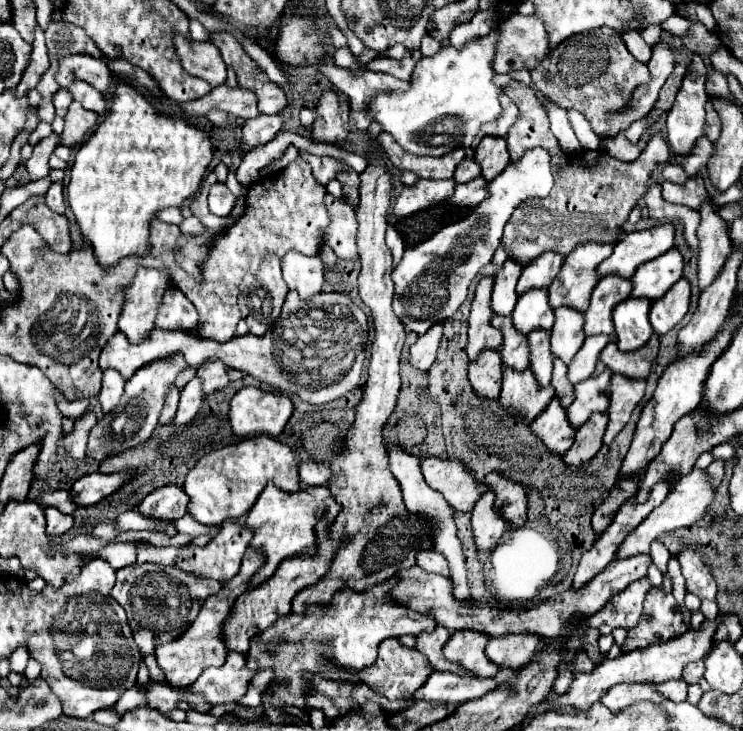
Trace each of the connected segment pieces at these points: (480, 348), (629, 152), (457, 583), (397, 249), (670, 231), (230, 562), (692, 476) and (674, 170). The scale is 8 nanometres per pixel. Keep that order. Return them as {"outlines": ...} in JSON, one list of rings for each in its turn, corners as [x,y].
{"outlines":[[[[482,278],[476,286],[476,296],[468,316],[468,346],[466,354],[470,362],[478,360],[484,350],[498,350],[502,346],[502,334],[490,326],[490,292],[494,278]]],[[[622,130],[622,134],[618,134],[618,138],[606,138],[604,144],[602,144],[602,148],[606,152],[610,152],[610,156],[616,156],[618,160],[626,160],[626,162],[638,158],[638,154],[640,154],[640,146],[632,144],[624,136],[624,130]]],[[[394,446],[390,448],[388,456],[390,456],[390,470],[396,476],[396,480],[400,484],[400,490],[402,490],[402,498],[404,498],[406,510],[410,510],[412,514],[418,514],[418,516],[426,518],[426,522],[432,526],[432,534],[434,534],[434,552],[442,554],[448,560],[454,598],[458,598],[460,602],[470,602],[470,590],[468,590],[468,582],[466,582],[466,566],[464,566],[464,558],[462,558],[460,540],[456,536],[456,524],[454,524],[454,518],[452,518],[454,510],[448,506],[448,502],[438,492],[434,492],[424,482],[424,476],[420,472],[420,458],[410,456],[410,454],[394,448]]],[[[394,222],[390,223],[387,228],[385,241],[391,251],[393,263],[396,266],[403,257],[405,244],[402,236],[400,236],[399,232],[394,228]]],[[[662,224],[642,232],[624,234],[622,240],[614,244],[612,254],[598,264],[598,276],[618,274],[630,278],[636,266],[658,258],[662,252],[668,252],[674,246],[674,226]]],[[[228,518],[220,534],[212,538],[204,548],[188,546],[188,552],[180,558],[178,568],[188,574],[208,576],[218,582],[226,582],[240,570],[240,560],[248,548],[252,532],[242,524],[242,520]]],[[[694,468],[690,474],[686,474],[676,486],[674,486],[674,492],[670,492],[666,496],[666,500],[654,508],[648,518],[644,518],[636,530],[632,530],[628,536],[626,536],[626,542],[622,542],[616,558],[628,558],[628,556],[634,556],[634,554],[648,554],[650,552],[650,544],[652,540],[656,540],[662,532],[670,532],[670,530],[678,530],[678,528],[688,528],[692,524],[696,524],[702,514],[706,512],[706,508],[712,504],[716,496],[716,490],[714,490],[714,480],[712,476],[708,474],[708,470],[700,470],[700,468]]],[[[668,164],[664,170],[662,170],[662,176],[664,176],[664,180],[670,180],[670,182],[674,182],[674,184],[682,184],[688,176],[686,176],[686,172],[684,172],[684,168],[682,168],[682,164]]]]}

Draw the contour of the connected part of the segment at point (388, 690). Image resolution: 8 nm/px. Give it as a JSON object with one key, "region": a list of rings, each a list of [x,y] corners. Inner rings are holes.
{"region":[[[378,652],[372,666],[358,672],[360,680],[390,700],[410,698],[432,672],[428,660],[416,660],[418,652]]]}

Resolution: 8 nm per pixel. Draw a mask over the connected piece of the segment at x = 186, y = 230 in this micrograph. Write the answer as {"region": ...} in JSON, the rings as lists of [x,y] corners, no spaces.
{"region":[[[190,216],[180,224],[180,230],[182,230],[182,234],[202,234],[206,230],[206,226],[196,216]]]}

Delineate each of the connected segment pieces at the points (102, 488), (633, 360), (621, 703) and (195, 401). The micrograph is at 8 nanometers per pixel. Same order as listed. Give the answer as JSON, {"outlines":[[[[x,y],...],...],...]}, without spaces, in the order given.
{"outlines":[[[[122,472],[122,474],[88,474],[88,476],[78,478],[72,484],[70,494],[74,494],[74,502],[78,502],[78,506],[82,506],[82,508],[94,506],[104,496],[112,494],[114,490],[118,490],[122,486],[122,482],[126,482],[130,476],[132,476],[132,472]]],[[[654,334],[646,346],[642,346],[640,350],[634,352],[620,352],[618,346],[614,342],[610,342],[602,354],[600,354],[600,362],[604,362],[614,374],[622,374],[626,378],[634,378],[634,380],[644,380],[652,368],[652,362],[658,354],[658,336]]],[[[632,682],[622,683],[618,686],[612,686],[604,696],[601,702],[606,708],[618,712],[624,710],[626,706],[632,706],[634,702],[664,702],[666,696],[658,694],[656,684],[652,682]]],[[[194,376],[182,390],[180,390],[180,406],[178,412],[172,420],[172,424],[188,424],[192,422],[192,418],[198,414],[200,406],[204,402],[204,394],[202,394],[202,380],[198,376]]]]}

